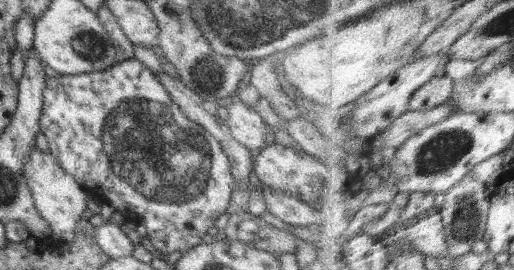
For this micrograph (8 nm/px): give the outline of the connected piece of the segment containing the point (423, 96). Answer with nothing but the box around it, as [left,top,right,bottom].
[409,74,455,111]

